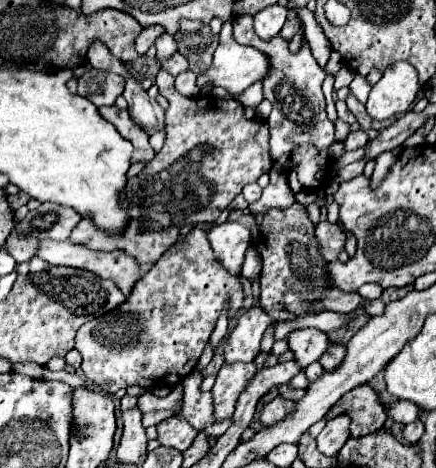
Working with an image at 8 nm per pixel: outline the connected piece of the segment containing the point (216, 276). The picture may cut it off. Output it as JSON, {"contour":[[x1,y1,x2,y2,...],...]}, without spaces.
{"contour":[[201,228,191,230,183,240,173,244,155,266,137,282,133,294,117,310,97,316,83,324,75,336,75,348,83,356,83,372,87,380,99,386,107,394,115,394,119,388,139,384,143,388,169,388,183,382,183,378,197,366,207,338,211,336,215,322,221,314,225,298,231,296,229,316,235,316,243,304,243,288,239,278,227,274,227,270,213,256,207,232]]}

